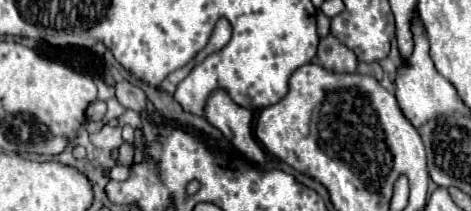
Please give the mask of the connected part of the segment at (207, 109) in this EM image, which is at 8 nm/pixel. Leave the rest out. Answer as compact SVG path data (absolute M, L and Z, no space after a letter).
M216 90L208 96L204 106L204 118L208 124L222 130L222 134L242 152L248 160L256 164L264 164L266 156L262 146L256 142L252 134L254 113L234 104L234 100L224 90Z

